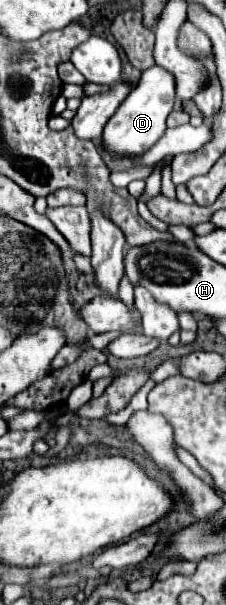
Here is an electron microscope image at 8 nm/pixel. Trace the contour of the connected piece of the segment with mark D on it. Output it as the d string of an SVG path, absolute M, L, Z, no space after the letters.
M151 66L141 74L139 86L135 86L125 102L117 108L117 114L109 118L101 146L107 150L111 160L123 160L123 158L135 158L145 154L165 132L165 120L167 114L173 110L175 104L175 80L167 70L161 70L159 66Z

